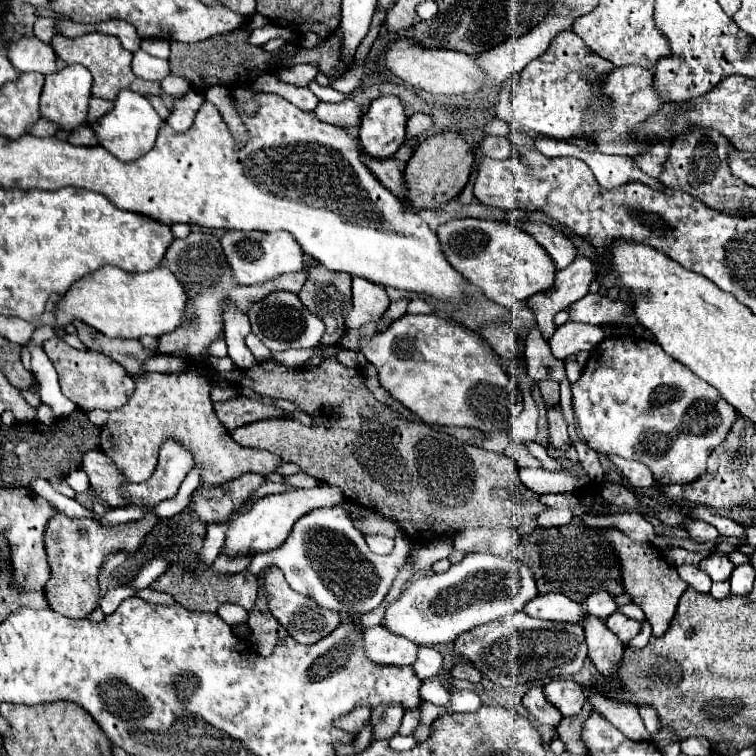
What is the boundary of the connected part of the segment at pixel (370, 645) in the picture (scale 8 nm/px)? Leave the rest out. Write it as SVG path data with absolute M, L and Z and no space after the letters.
M366 629L364 647L372 661L382 665L414 665L418 645L388 629Z

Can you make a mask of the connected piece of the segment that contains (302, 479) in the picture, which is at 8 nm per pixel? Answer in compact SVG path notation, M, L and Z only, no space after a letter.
M302 471L296 473L296 475L286 475L286 477L284 477L284 483L288 483L288 485L296 485L296 487L316 487L316 485L320 485L318 479L310 477L310 475L302 473Z

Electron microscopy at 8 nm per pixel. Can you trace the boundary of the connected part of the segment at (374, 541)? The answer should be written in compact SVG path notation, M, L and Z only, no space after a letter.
M366 535L366 543L368 543L370 551L378 553L378 555L388 555L394 547L394 541L388 537L382 537L382 535Z

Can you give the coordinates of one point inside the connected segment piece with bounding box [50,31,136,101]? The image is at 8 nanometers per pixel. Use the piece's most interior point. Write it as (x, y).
(111, 73)

